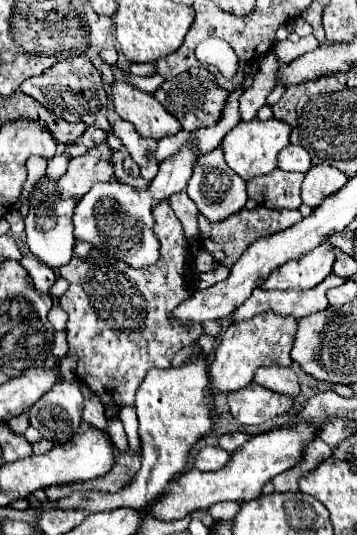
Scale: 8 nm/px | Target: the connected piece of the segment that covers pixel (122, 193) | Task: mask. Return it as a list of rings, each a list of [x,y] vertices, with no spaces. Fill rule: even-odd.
[[[195,146],[181,148],[181,152],[161,162],[159,174],[151,180],[147,188],[133,188],[115,178],[109,182],[95,184],[75,206],[73,212],[75,240],[89,242],[93,248],[101,250],[111,258],[123,260],[131,268],[147,268],[157,264],[161,254],[159,254],[159,238],[153,232],[155,228],[153,208],[163,200],[167,200],[169,196],[187,188],[195,160],[197,160]]]

